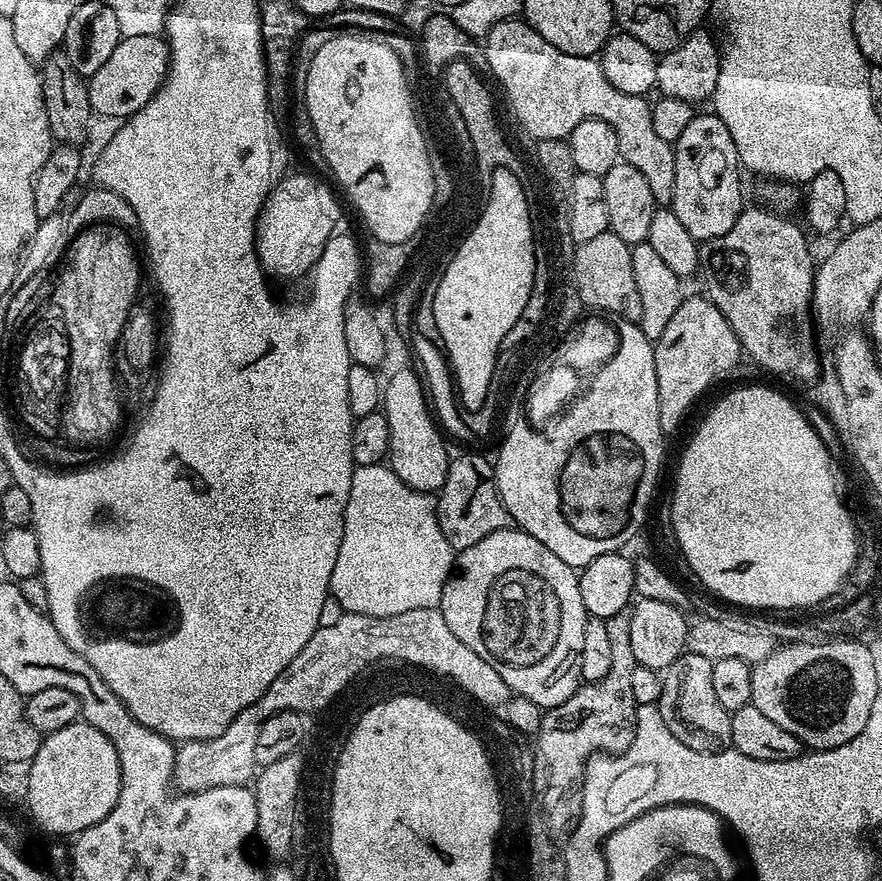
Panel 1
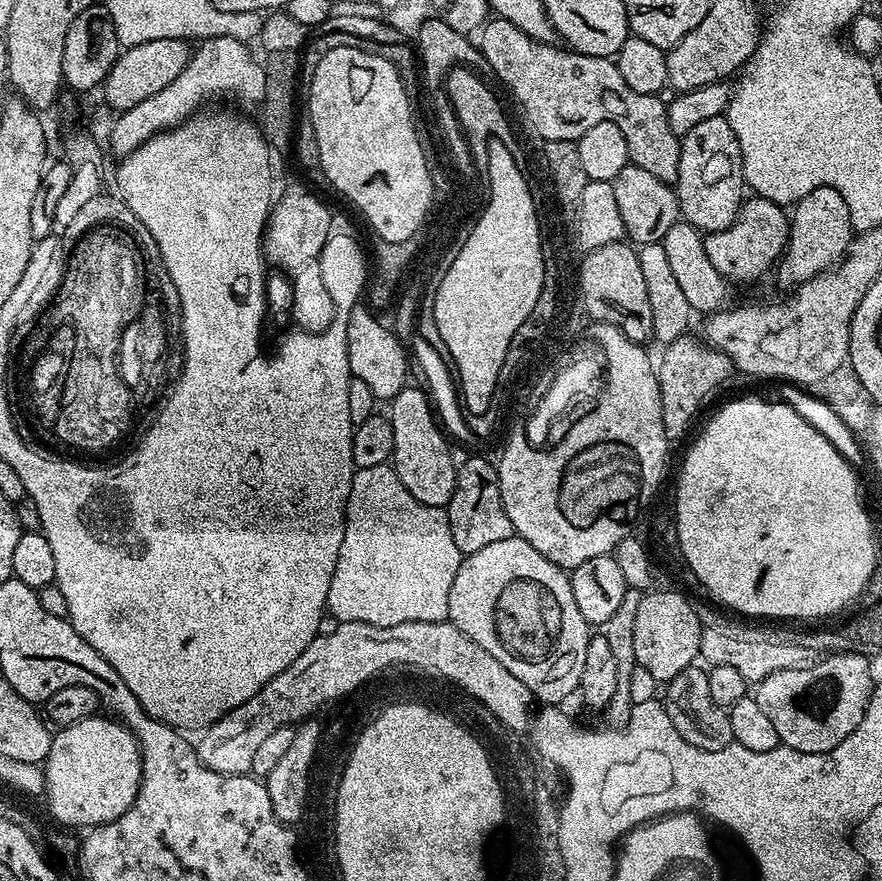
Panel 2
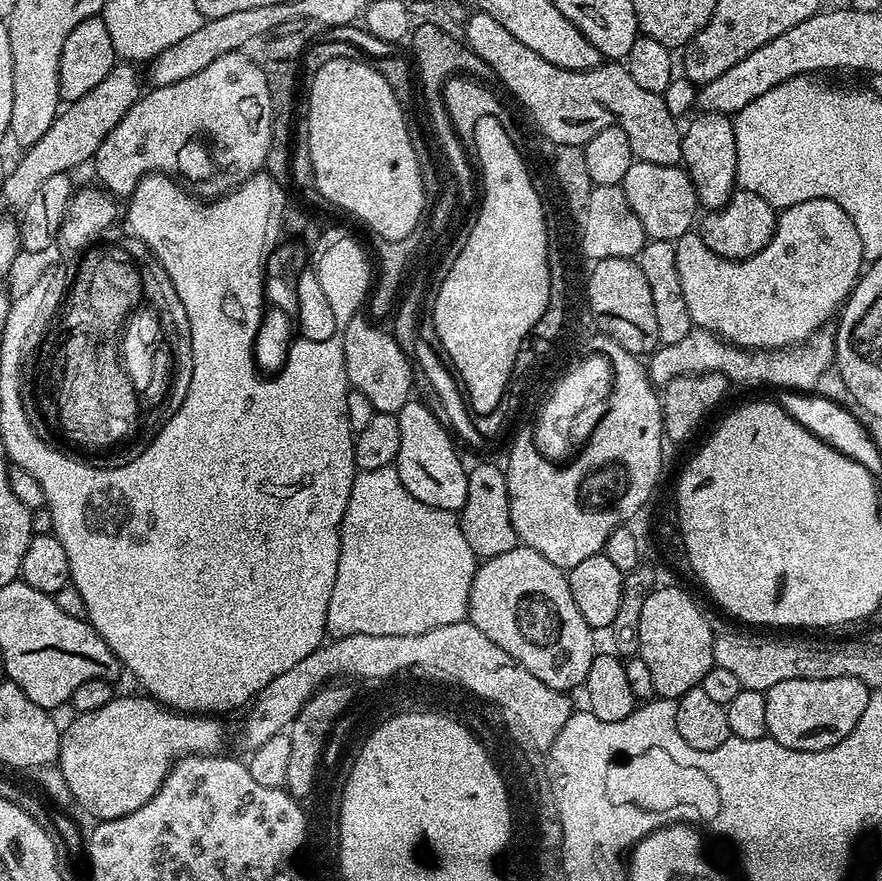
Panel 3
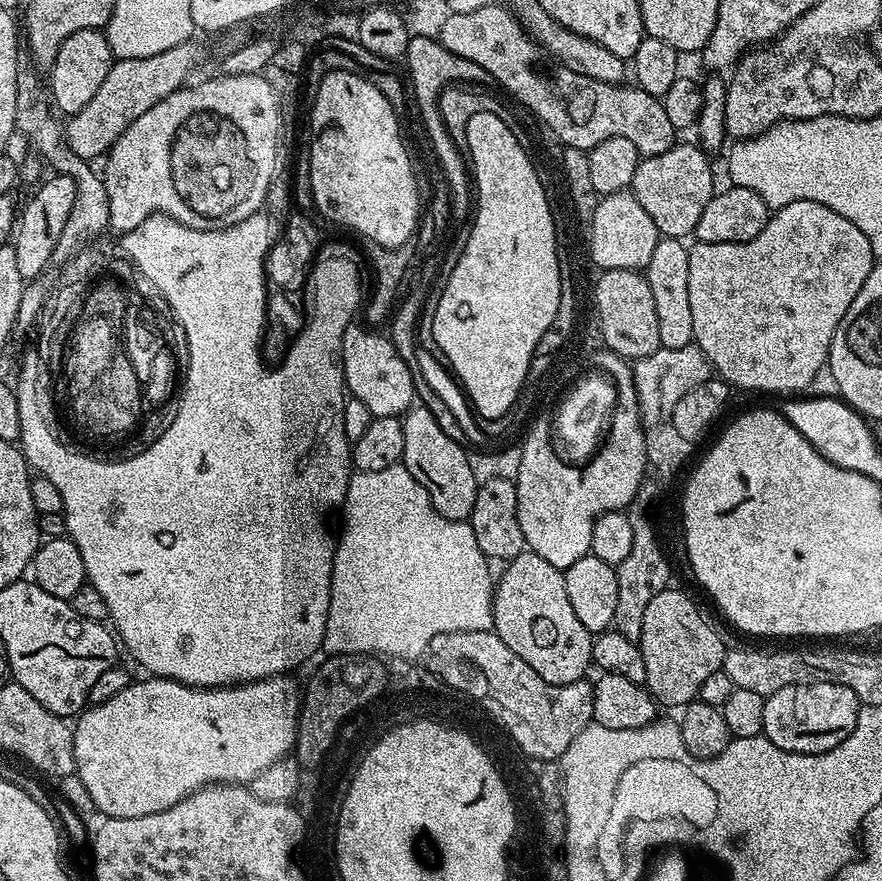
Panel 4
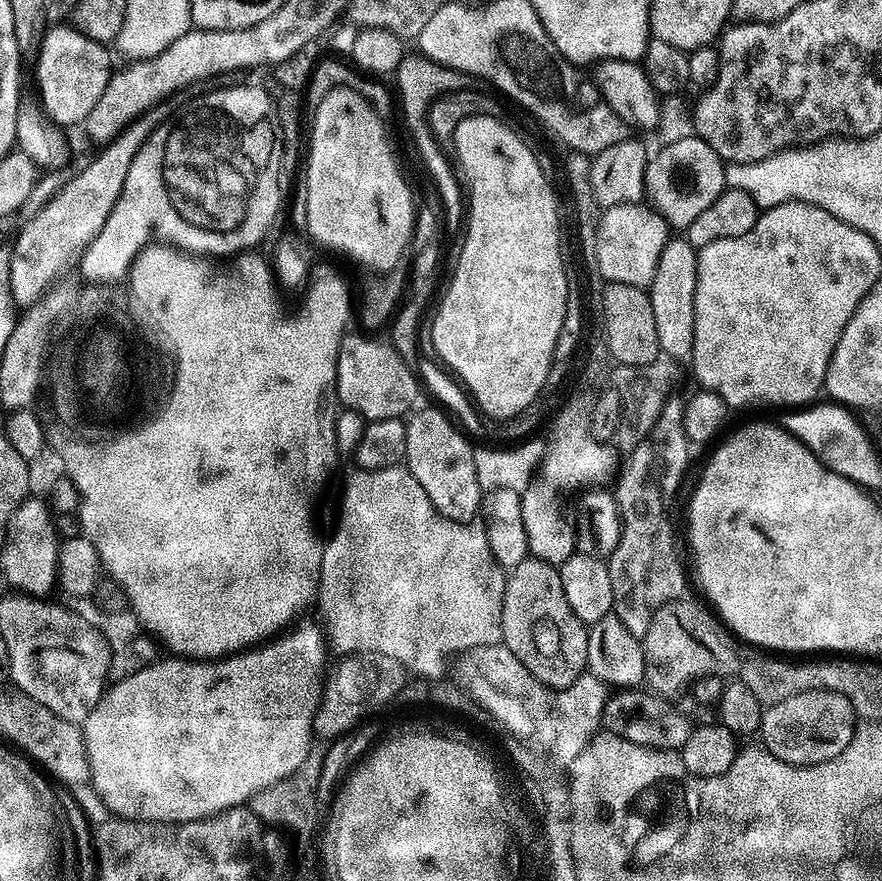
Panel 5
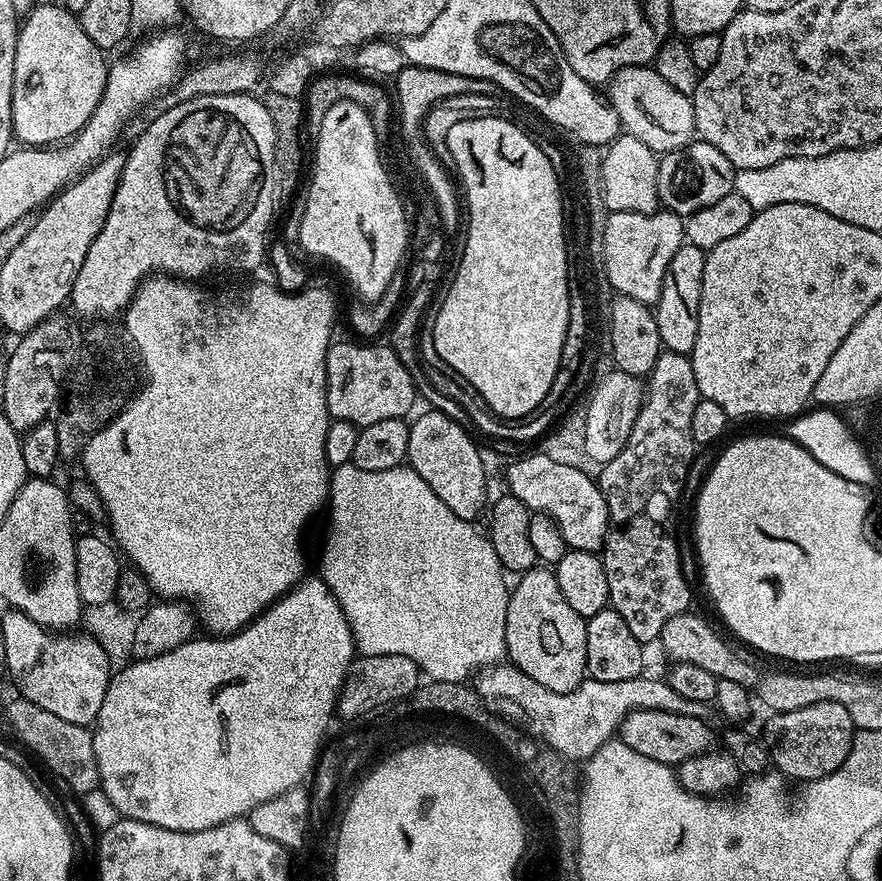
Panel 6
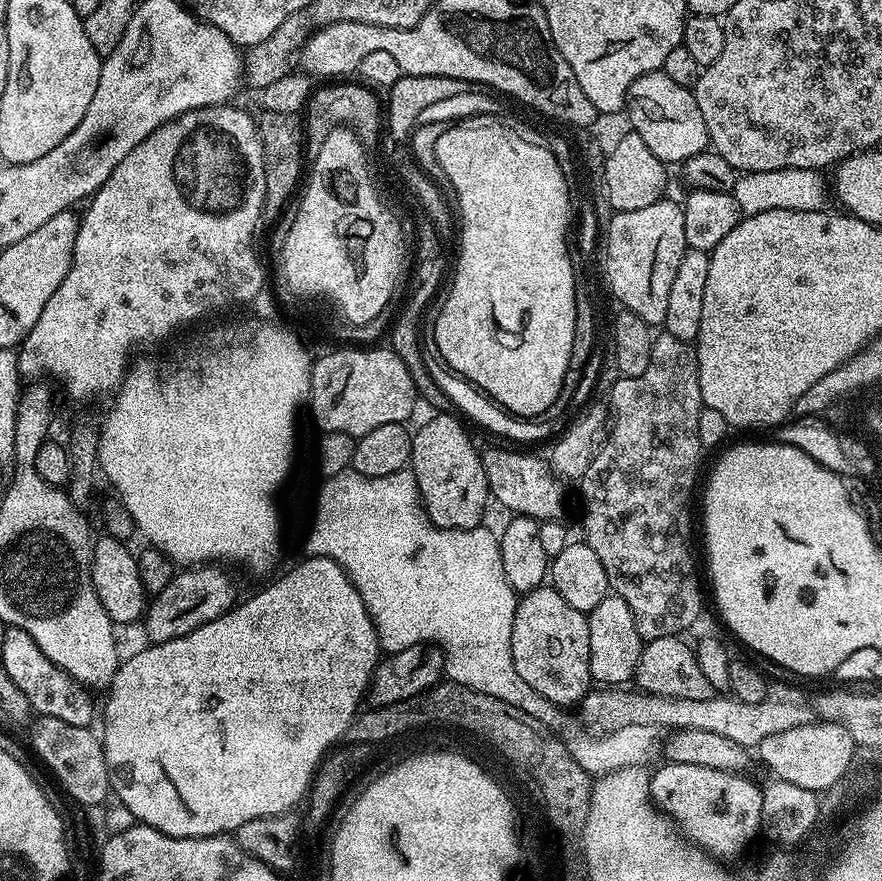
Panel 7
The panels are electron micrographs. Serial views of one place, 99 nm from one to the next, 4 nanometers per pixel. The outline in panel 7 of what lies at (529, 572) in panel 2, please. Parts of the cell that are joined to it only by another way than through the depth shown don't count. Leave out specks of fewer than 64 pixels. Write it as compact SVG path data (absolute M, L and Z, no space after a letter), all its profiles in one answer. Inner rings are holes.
M551 586L525 592L517 599L512 631L512 657L518 678L557 706L579 705L594 681L590 674L590 630L585 613L574 610Z

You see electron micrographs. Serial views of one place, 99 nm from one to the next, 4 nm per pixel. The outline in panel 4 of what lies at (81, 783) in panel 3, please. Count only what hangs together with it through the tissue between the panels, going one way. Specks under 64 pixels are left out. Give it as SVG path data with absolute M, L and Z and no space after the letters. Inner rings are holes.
M149 675L148 680L137 679L126 686L126 690L114 694L114 698L106 698L106 702L85 707L84 711L75 717L72 729L72 741L74 742L74 758L76 759L75 775L82 778L82 786L94 798L94 806L102 810L106 818L113 820L125 820L126 818L142 818L146 814L158 814L158 810L166 810L189 796L191 792L197 792L200 788L206 788L214 784L243 784L247 785L266 766L278 762L283 756L293 751L296 742L296 727L300 721L300 702L302 688L292 681L291 675L271 676L268 680L255 680L249 684L232 684L229 688L192 688L177 680L167 680L161 676Z

